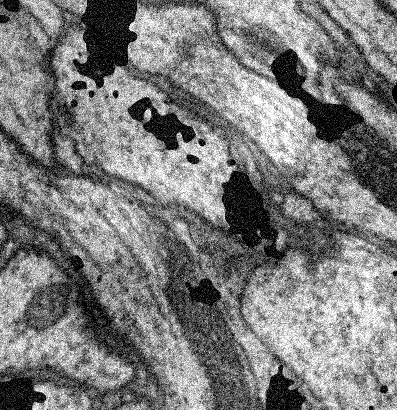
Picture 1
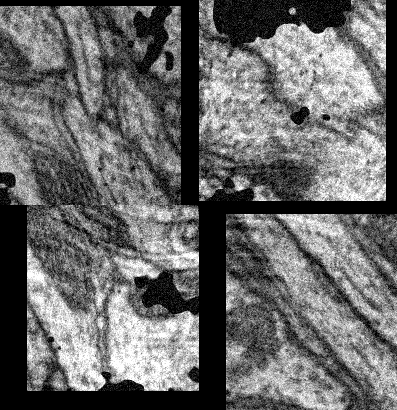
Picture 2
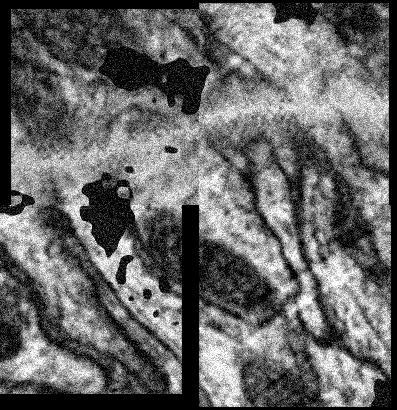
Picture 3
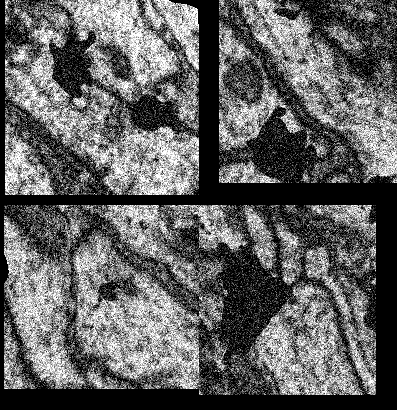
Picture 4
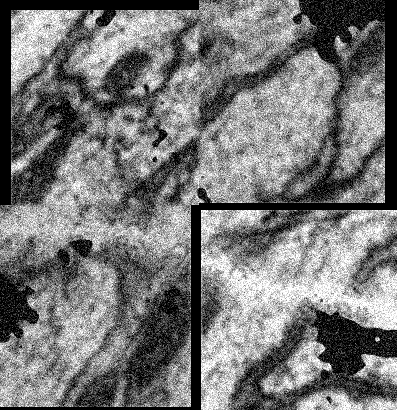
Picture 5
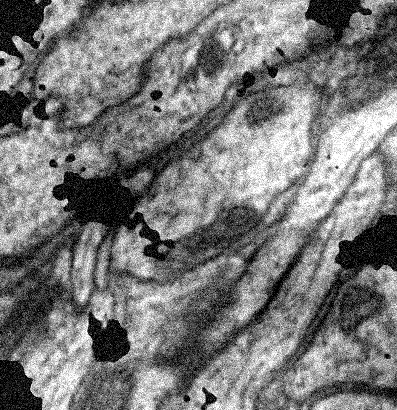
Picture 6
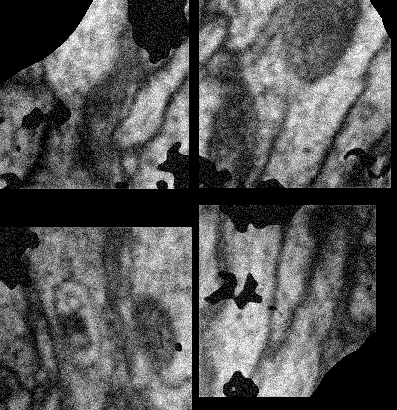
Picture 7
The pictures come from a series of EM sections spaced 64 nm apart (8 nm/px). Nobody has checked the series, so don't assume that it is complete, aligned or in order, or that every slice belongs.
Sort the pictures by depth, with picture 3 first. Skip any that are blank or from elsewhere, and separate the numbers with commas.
3, 7, 2, 6, 4, 5, 1

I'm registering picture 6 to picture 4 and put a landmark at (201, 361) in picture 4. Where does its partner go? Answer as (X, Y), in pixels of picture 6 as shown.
(158, 369)

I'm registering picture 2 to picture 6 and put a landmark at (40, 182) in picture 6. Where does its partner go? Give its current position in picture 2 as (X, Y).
(346, 178)

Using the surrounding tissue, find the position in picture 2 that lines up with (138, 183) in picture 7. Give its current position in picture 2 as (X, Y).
(204, 176)

